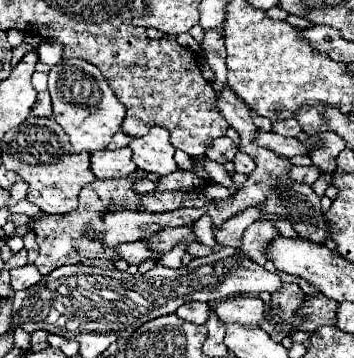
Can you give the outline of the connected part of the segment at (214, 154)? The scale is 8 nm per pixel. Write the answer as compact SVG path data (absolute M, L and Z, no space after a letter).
M225 135L225 137L215 139L215 141L209 145L205 157L207 157L207 159L213 159L213 161L217 161L217 163L227 163L227 161L233 161L233 157L235 157L237 151L239 151L239 149L237 149L237 145L233 143L233 139L229 139L229 137Z

